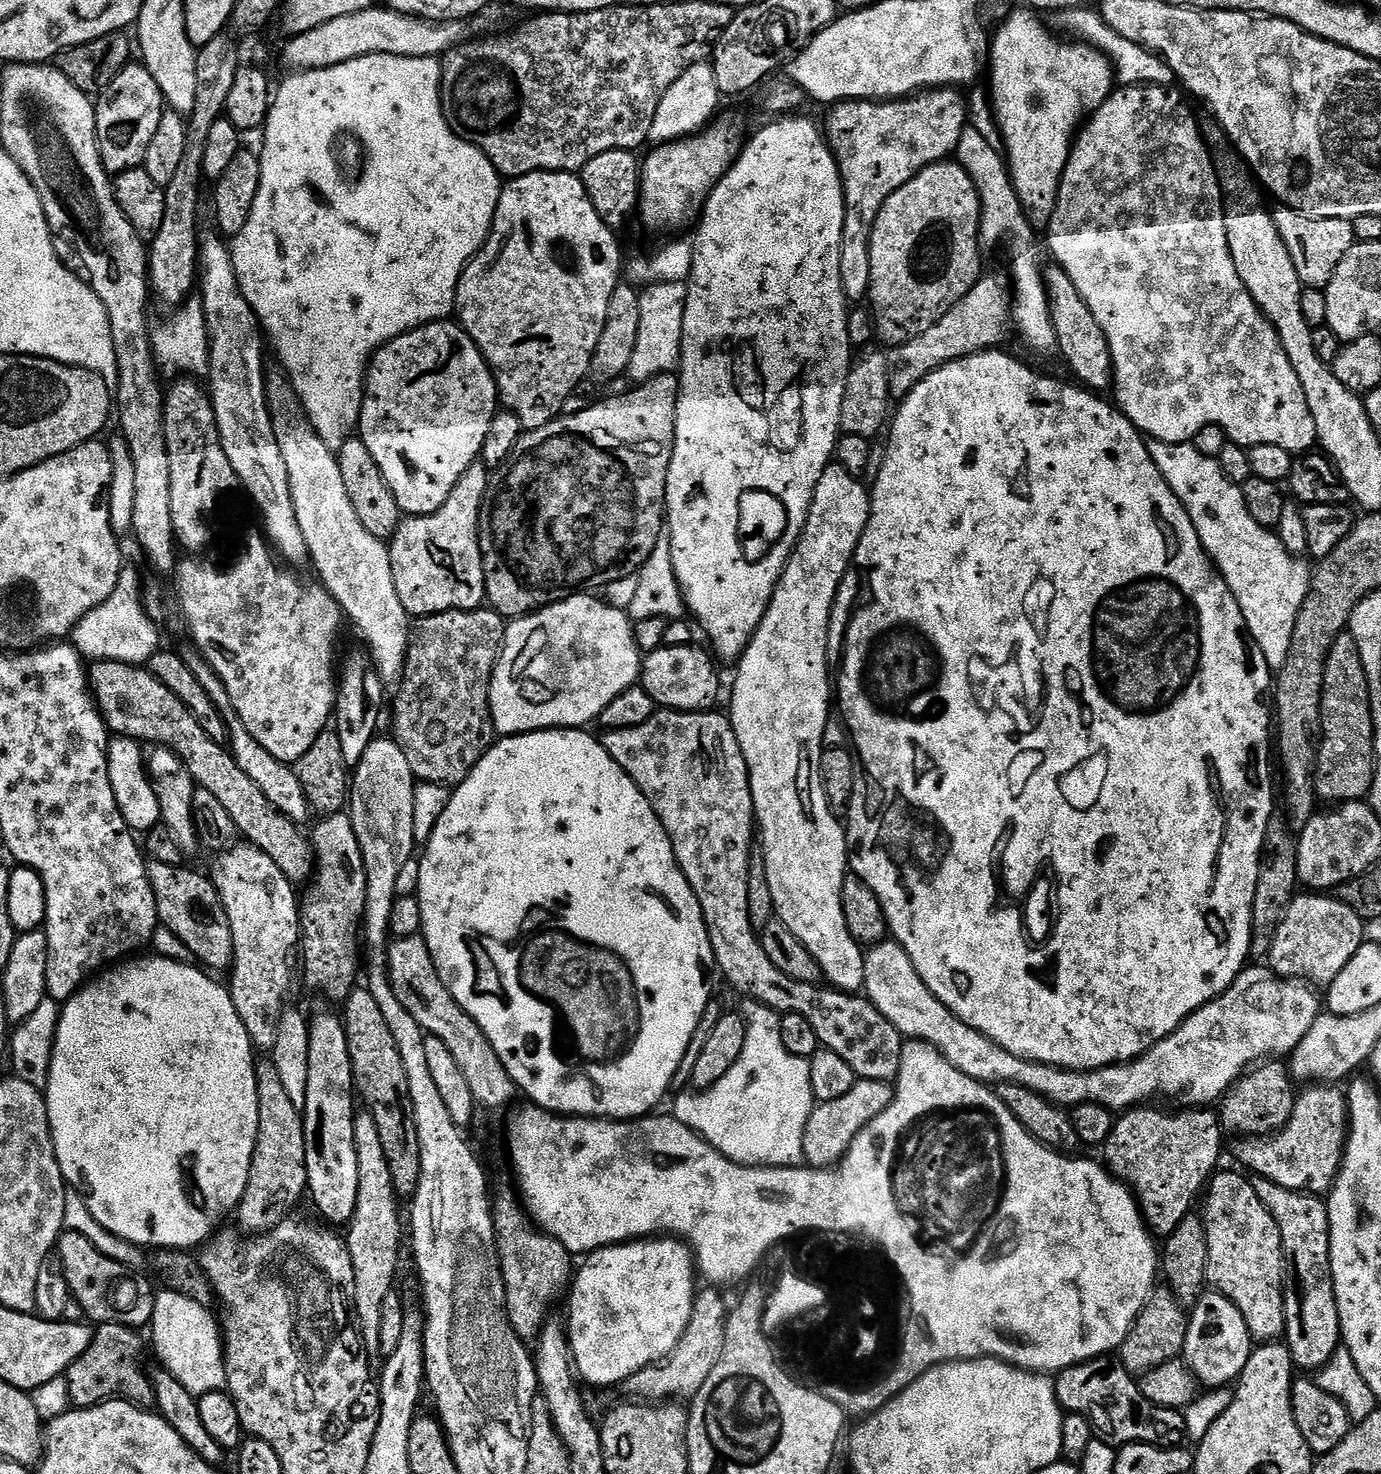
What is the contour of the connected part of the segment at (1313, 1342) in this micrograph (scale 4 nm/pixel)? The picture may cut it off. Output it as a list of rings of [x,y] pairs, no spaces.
[[[1252,1176],[1251,1182],[1254,1194],[1262,1198],[1262,1206],[1270,1210],[1284,1243],[1284,1336],[1292,1355],[1292,1363],[1297,1369],[1305,1368],[1308,1371],[1305,1373],[1315,1374],[1322,1366],[1326,1366],[1326,1362],[1330,1362],[1330,1358],[1334,1358],[1342,1346],[1340,1315],[1336,1305],[1336,1291],[1332,1285],[1328,1205],[1319,1195],[1286,1190],[1286,1186],[1278,1186],[1265,1176]]]

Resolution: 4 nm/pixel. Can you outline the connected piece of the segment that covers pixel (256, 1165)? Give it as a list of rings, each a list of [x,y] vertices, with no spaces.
[[[261,1059],[256,1065],[258,1086],[258,1136],[250,1177],[243,1198],[236,1211],[237,1225],[248,1234],[263,1234],[277,1228],[293,1215],[296,1203],[305,1199],[308,1191],[306,1178],[306,1134],[304,1117],[286,1094],[271,1059]]]

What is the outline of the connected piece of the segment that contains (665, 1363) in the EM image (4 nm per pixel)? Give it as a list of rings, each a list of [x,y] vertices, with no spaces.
[[[704,1286],[697,1291],[694,1310],[690,1314],[690,1326],[686,1326],[686,1334],[674,1346],[669,1356],[659,1364],[651,1364],[638,1370],[626,1381],[626,1388],[633,1392],[633,1397],[644,1402],[688,1402],[706,1386],[706,1378],[718,1366],[718,1358],[722,1358],[722,1346],[726,1342],[726,1322],[730,1311],[729,1301],[719,1296],[717,1289]]]

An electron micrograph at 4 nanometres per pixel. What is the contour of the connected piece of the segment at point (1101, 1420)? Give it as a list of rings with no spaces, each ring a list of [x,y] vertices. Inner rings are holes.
[[[1112,1358],[1088,1360],[1066,1368],[1055,1377],[1056,1397],[1065,1413],[1084,1415],[1097,1428],[1099,1439],[1113,1446],[1153,1444],[1159,1448],[1175,1448],[1186,1440],[1183,1411],[1163,1408],[1142,1394],[1133,1373]]]

